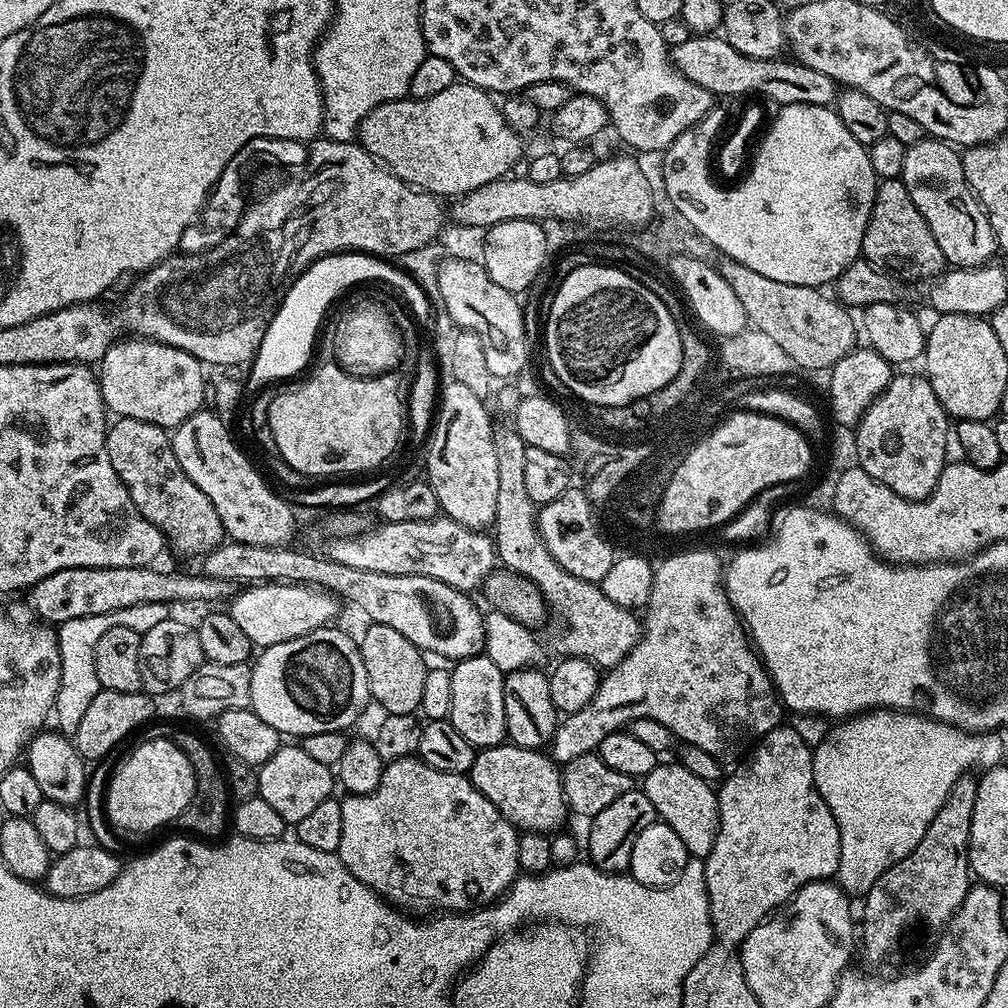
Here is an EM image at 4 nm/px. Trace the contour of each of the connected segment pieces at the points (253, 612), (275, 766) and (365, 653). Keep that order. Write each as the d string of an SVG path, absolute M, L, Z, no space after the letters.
M258 584L245 587L237 591L230 601L230 611L234 622L244 633L246 638L250 638L253 645L261 649L274 646L278 642L290 642L290 638L298 638L302 634L310 634L314 630L331 625L336 616L337 597L307 584Z
M296 742L285 743L265 764L258 768L259 795L270 807L282 814L285 825L295 826L307 818L321 802L326 802L333 795L334 772L331 767L313 759L301 745Z
M369 623L367 627L368 629L358 636L358 643L362 654L362 666L366 666L369 697L375 703L377 700L389 716L413 715L422 702L422 686L426 683L429 669L429 665L424 664L425 653L416 648L414 642L410 642L410 638L402 638L402 634L394 630L394 626Z

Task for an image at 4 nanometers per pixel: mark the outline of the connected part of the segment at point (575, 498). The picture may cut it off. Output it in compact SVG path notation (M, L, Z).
M569 486L562 495L554 498L554 502L539 505L536 525L546 550L550 550L550 558L554 558L562 570L574 574L574 578L599 582L610 574L610 566L616 561L617 553L612 552L613 541L602 531L585 489L576 487Z

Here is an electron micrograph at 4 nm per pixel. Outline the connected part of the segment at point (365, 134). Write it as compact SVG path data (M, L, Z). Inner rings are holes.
M457 82L451 84L446 90L442 90L439 94L434 94L434 98L426 98L425 100L414 100L405 98L403 100L391 100L382 106L378 106L374 110L370 110L370 114L366 114L366 118L360 124L358 133L358 143L360 147L365 148L369 154L376 157L381 164L387 166L392 173L398 178L402 178L407 184L411 184L414 188L423 188L432 193L433 196L441 198L459 198L465 196L468 192L478 190L478 186L486 186L495 180L505 179L509 175L508 172L520 160L520 155L523 154L524 148L520 145L522 139L521 133L517 129L512 128L506 122L504 113L499 103L495 104L493 93L484 91L483 88L474 86L467 82Z

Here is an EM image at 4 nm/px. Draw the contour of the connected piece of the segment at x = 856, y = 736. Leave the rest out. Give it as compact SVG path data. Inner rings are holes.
M894 708L862 712L837 724L837 728L829 727L825 740L813 751L814 786L826 806L830 806L834 822L838 822L840 865L835 879L849 897L863 898L894 862L902 862L922 842L922 834L934 822L934 814L942 810L946 794L950 794L960 776L1005 763L1004 740L1000 734L962 732L952 724L921 716L919 712Z

